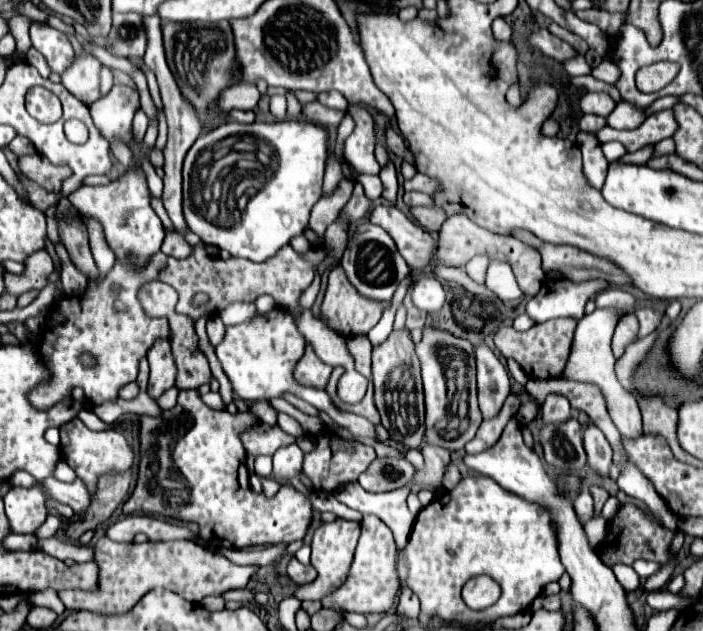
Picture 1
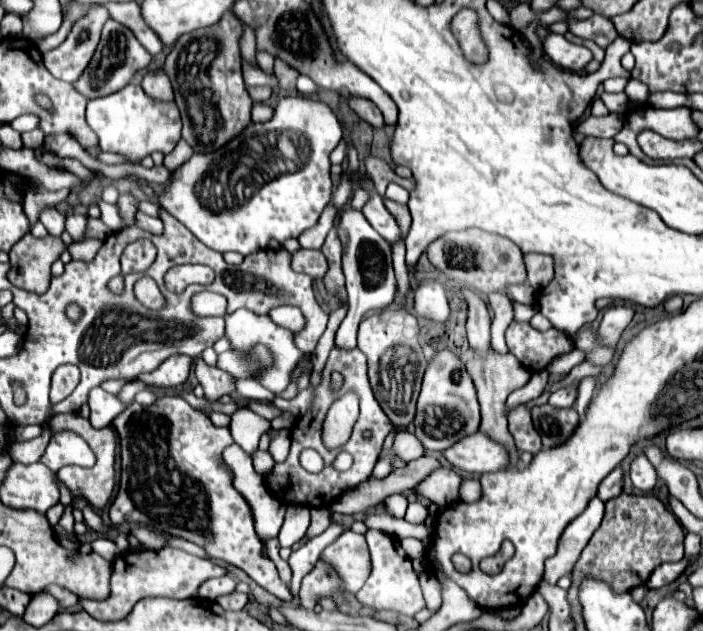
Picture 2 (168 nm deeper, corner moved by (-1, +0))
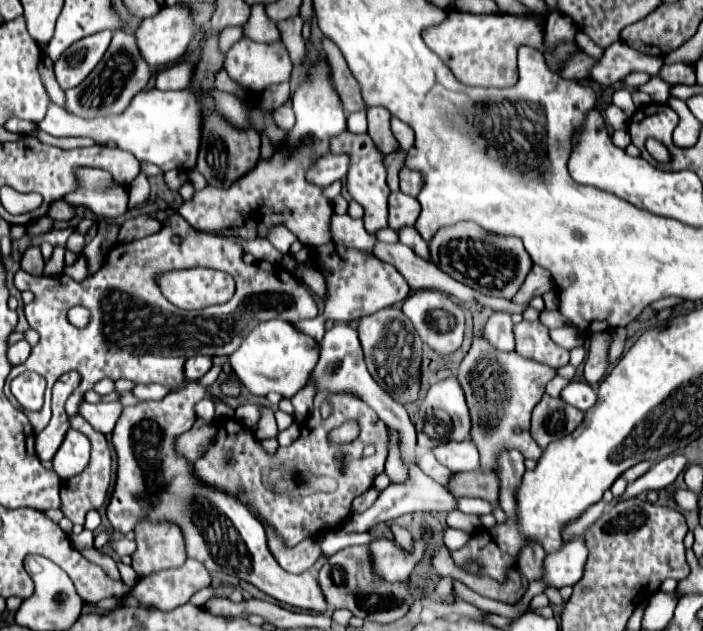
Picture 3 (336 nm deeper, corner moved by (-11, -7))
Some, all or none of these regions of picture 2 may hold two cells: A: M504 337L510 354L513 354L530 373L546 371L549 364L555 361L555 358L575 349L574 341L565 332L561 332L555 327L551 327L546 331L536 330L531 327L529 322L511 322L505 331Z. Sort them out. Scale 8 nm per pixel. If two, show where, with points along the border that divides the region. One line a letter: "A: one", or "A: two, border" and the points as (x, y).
A: one

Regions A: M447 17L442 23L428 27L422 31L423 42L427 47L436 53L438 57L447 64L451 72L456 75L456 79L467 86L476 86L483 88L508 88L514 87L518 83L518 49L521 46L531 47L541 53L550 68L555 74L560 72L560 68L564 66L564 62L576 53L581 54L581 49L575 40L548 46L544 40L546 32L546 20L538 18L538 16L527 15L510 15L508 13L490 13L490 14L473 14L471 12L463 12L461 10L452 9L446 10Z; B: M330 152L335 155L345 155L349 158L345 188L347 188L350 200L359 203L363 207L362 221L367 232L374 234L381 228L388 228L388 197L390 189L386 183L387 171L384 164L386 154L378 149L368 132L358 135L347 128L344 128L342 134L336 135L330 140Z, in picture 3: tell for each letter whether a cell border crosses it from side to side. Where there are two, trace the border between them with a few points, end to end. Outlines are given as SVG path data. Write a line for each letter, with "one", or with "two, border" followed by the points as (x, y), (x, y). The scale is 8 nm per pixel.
A: one
B: one

